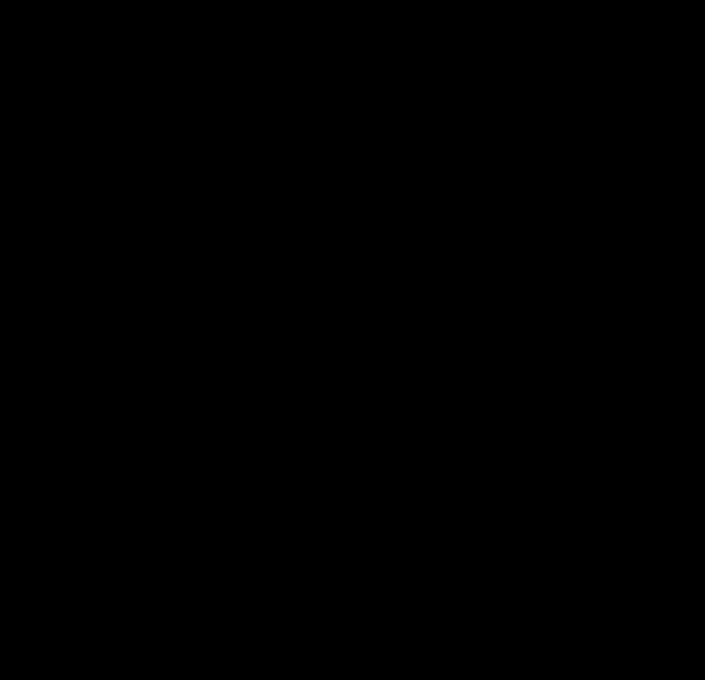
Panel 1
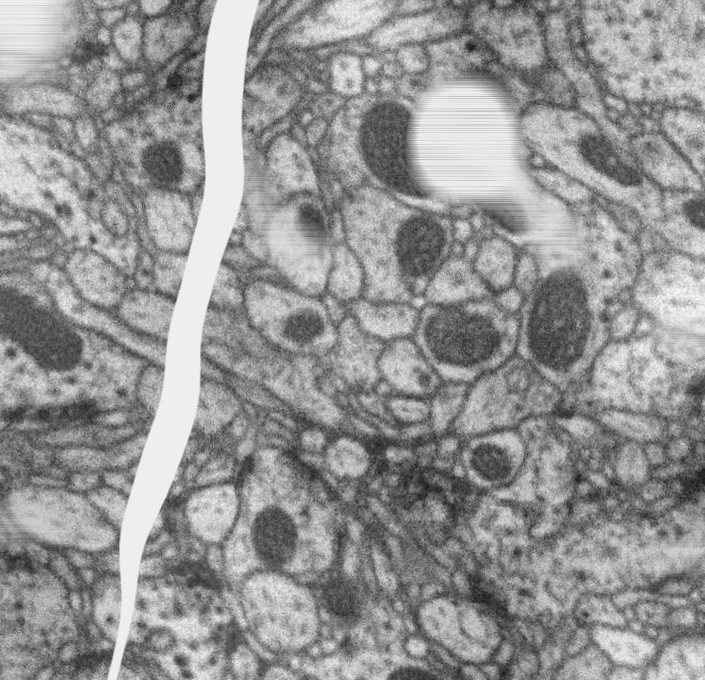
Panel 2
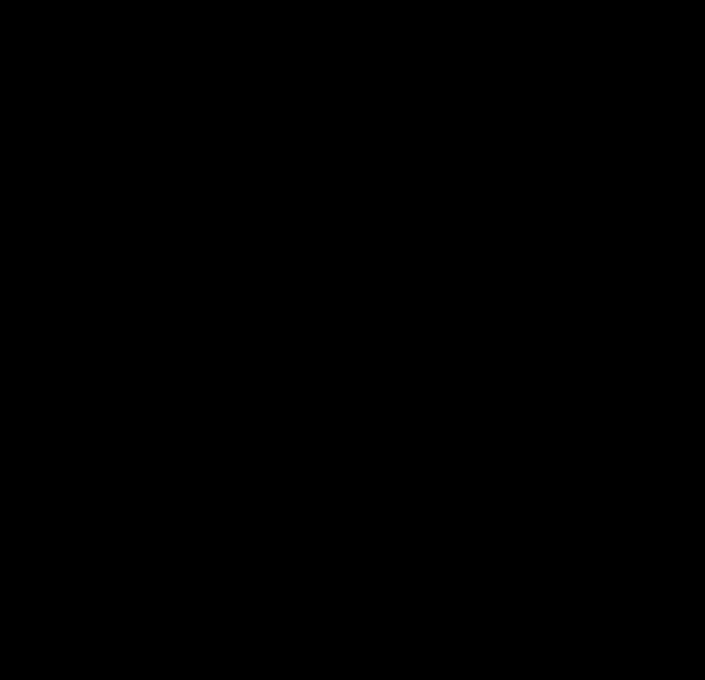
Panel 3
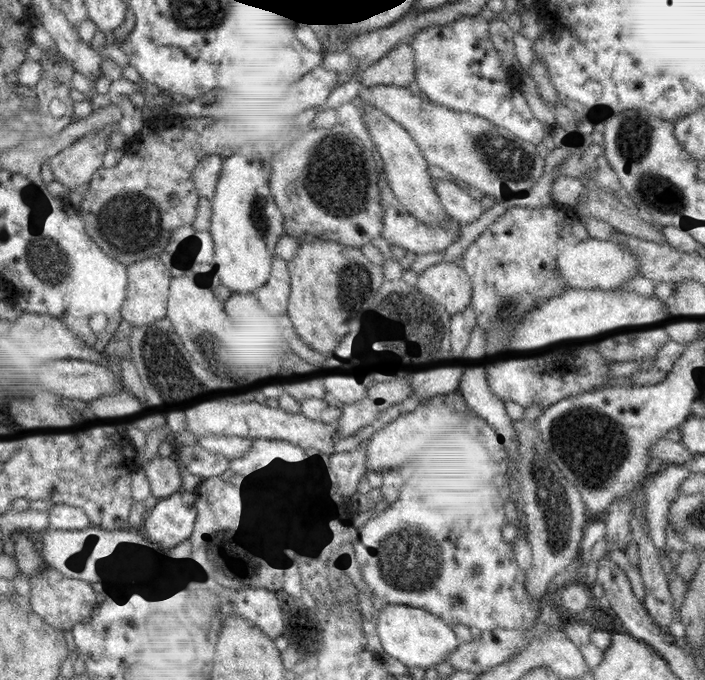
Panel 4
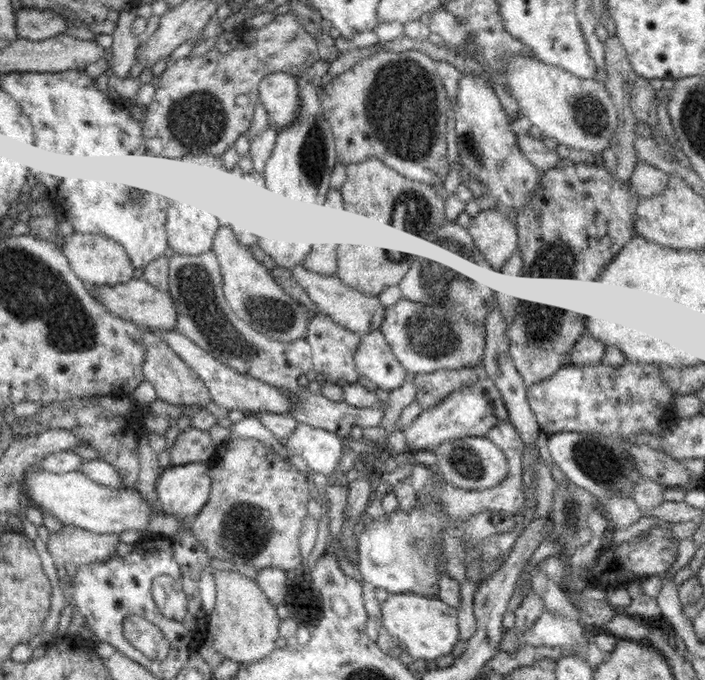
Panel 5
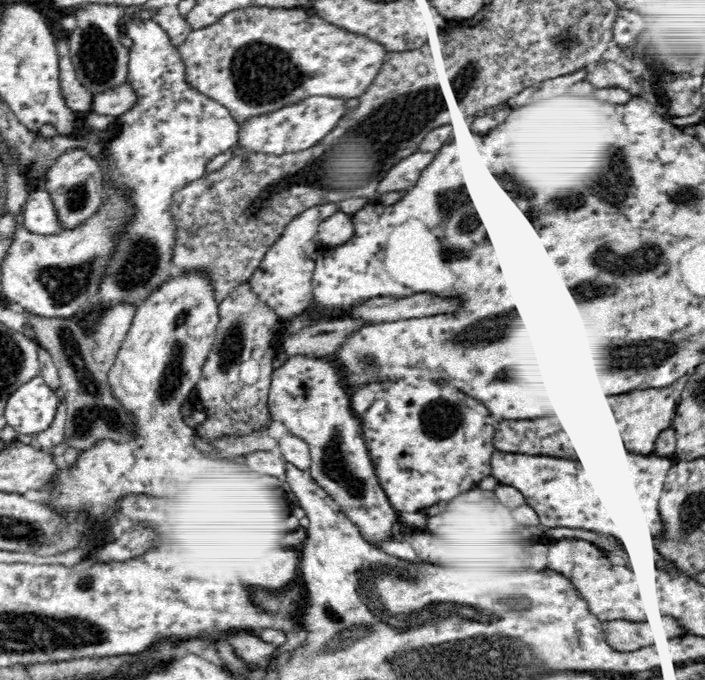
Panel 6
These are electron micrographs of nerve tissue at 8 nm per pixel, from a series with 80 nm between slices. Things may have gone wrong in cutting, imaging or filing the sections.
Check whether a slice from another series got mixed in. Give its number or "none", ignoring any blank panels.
6

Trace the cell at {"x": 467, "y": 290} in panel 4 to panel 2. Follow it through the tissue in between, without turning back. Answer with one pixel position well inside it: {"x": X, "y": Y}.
{"x": 495, "y": 261}

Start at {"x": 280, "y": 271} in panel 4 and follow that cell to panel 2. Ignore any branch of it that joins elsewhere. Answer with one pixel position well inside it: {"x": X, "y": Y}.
{"x": 345, "y": 283}

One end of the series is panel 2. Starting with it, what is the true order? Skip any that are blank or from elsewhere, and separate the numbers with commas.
2, 5, 4

